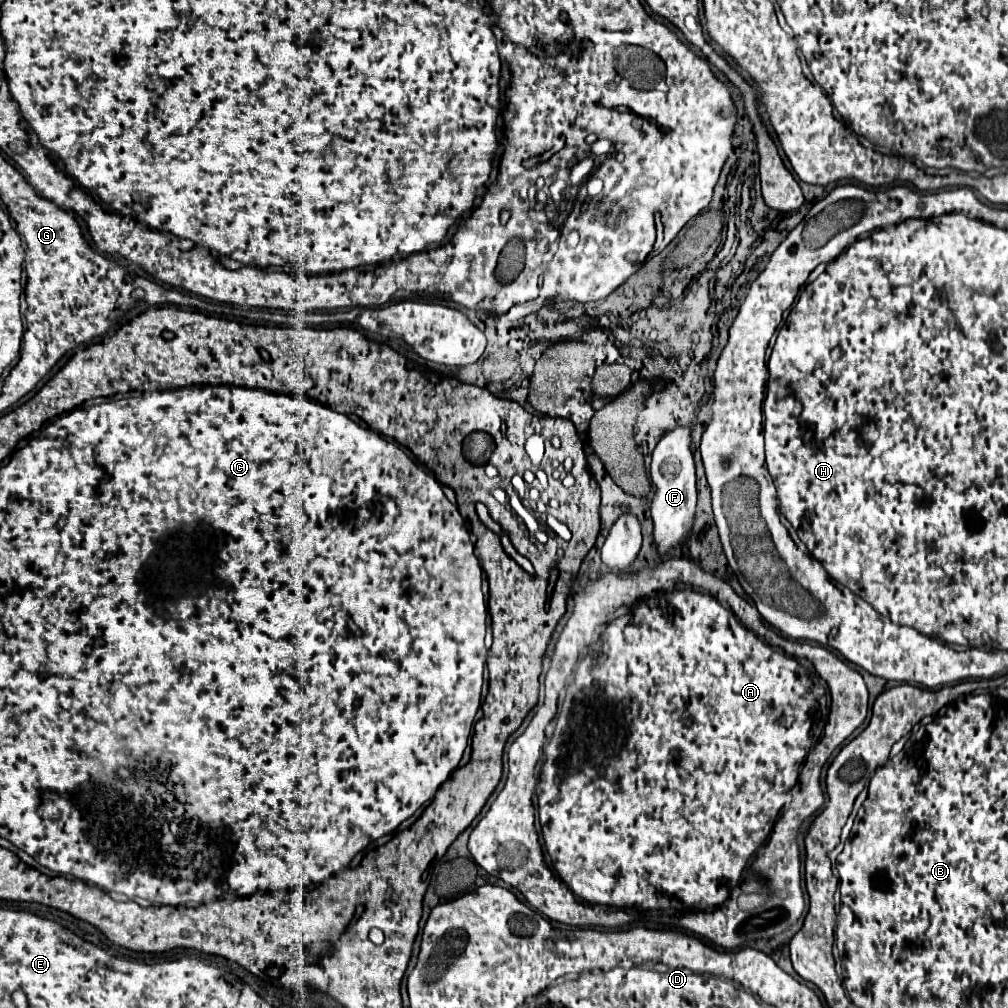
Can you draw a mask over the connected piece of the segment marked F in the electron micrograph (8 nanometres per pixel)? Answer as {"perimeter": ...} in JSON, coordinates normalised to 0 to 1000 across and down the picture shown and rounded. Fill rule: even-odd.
{"perimeter":[[[673,423],[663,429],[647,448],[645,474],[649,482],[647,496],[647,516],[649,516],[649,536],[653,548],[663,548],[667,542],[675,540],[687,526],[688,506],[690,506],[690,466],[687,450],[687,423]]]}

